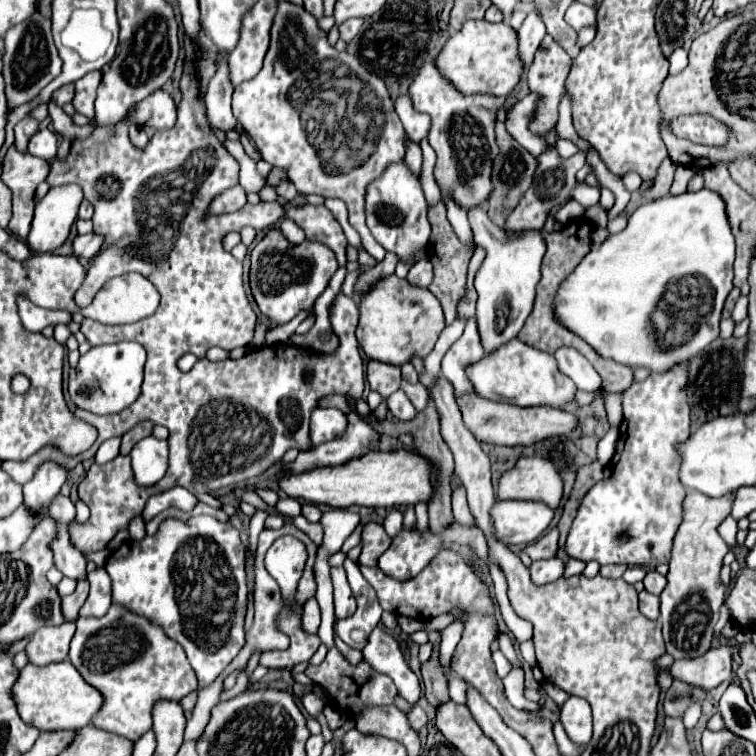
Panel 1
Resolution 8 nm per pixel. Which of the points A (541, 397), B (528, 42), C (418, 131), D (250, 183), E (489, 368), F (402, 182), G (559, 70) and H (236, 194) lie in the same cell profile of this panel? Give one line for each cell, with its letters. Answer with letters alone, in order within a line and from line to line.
A E
B
C
D
F
G
H

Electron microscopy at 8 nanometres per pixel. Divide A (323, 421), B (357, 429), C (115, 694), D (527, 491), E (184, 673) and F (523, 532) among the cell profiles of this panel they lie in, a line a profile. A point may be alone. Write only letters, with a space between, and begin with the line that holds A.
A
B
C E
D
F

